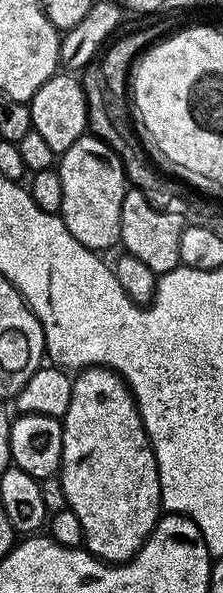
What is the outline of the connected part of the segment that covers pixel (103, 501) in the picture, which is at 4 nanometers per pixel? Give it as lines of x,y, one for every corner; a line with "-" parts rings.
89,366
74,375
71,383
71,399
69,408
62,416
63,424
63,465
61,467
61,479
63,478
63,494
67,497
66,505
81,520
83,529
82,545
90,554
101,559
103,562
118,564
120,562
129,562
139,553
147,543
147,537
153,533
156,524
161,517
161,484
159,483
159,465
155,459
155,450
151,446
151,437
143,426
143,418
139,415
139,407
135,404
135,396
124,382
123,377
116,374
115,371
107,369
105,366

